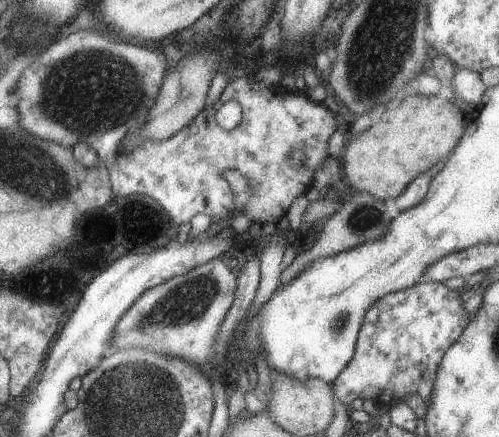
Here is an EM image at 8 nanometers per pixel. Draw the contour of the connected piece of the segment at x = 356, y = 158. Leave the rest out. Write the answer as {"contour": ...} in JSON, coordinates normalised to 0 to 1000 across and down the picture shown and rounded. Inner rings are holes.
{"contour":[[[818,215],[798,245],[749,265],[733,297],[705,309],[685,346],[687,389],[705,437],[733,437],[764,460],[794,453],[838,398],[902,352],[924,314],[928,261],[900,229]]]}

